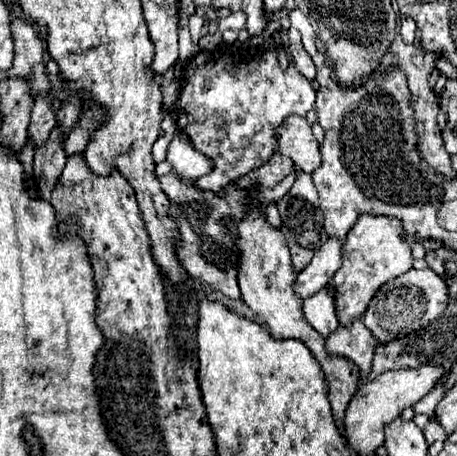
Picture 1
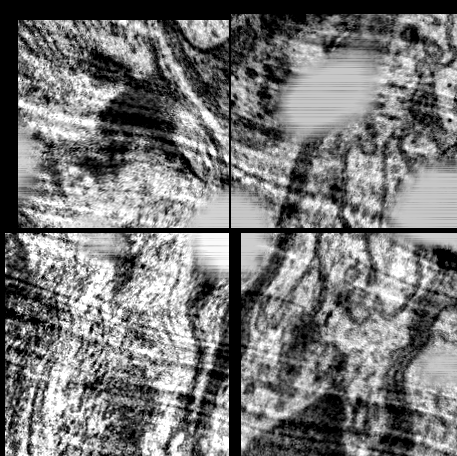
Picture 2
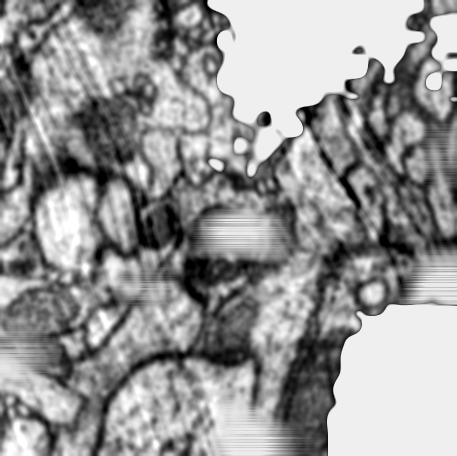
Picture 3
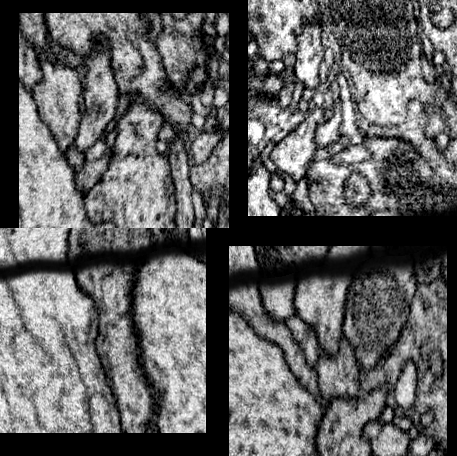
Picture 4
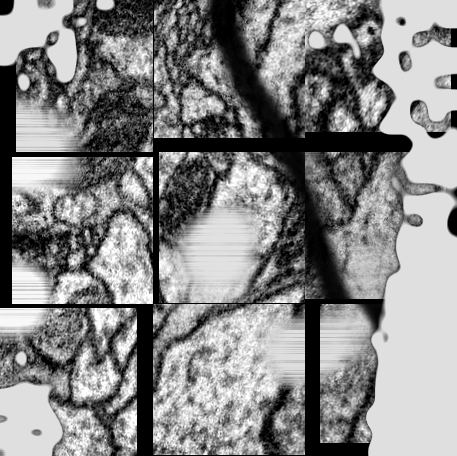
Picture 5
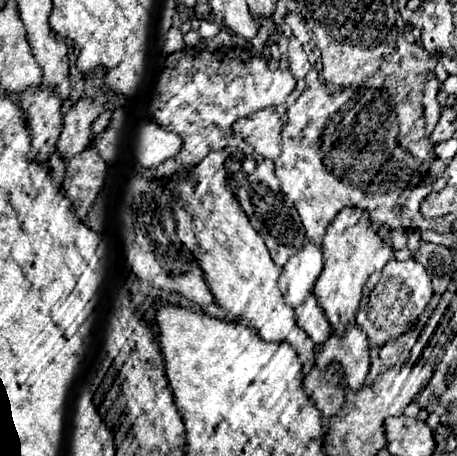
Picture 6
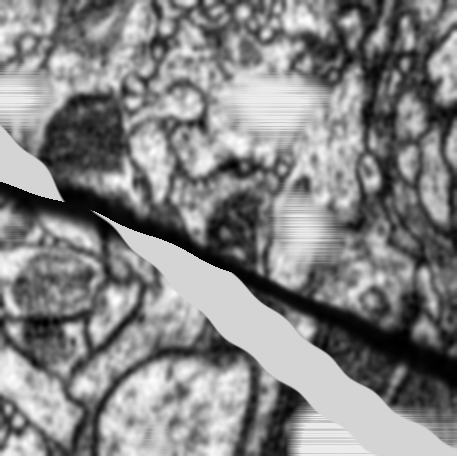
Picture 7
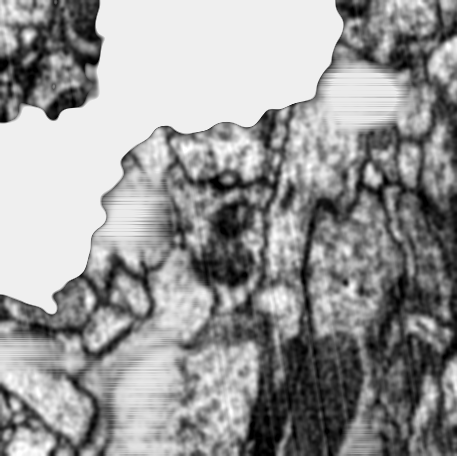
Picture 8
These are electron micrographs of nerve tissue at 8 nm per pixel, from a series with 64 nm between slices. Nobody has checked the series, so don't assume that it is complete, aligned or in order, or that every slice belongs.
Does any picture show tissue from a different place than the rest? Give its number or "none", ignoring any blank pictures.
2

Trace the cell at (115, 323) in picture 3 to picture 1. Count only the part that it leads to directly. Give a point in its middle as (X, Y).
(353, 344)

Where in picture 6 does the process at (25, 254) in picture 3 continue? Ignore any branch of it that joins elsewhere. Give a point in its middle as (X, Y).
(436, 260)

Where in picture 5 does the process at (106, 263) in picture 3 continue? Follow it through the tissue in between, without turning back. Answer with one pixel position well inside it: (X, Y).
(124, 344)

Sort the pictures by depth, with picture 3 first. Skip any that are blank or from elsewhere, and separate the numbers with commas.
3, 7, 8, 1, 6, 5, 4

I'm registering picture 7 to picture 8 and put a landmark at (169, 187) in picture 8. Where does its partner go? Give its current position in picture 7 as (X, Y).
(173, 188)

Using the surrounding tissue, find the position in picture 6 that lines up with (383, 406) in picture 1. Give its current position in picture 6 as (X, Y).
(387, 404)

